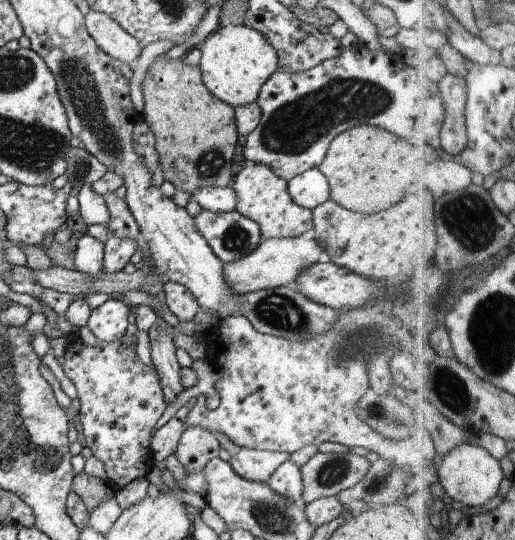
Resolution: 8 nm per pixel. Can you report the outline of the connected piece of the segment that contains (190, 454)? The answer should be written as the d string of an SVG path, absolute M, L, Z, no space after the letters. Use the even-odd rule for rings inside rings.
M195 426L184 429L175 453L185 472L196 474L205 468L207 462L218 457L220 449L218 440L211 432Z

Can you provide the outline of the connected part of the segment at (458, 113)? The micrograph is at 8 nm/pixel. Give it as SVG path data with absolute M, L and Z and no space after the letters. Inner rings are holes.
M450 72L441 82L441 90L447 108L443 145L448 153L462 154L470 144L468 104L471 87L469 78Z

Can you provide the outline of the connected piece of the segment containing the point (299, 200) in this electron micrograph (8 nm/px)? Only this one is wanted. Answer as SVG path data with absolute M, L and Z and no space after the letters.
M310 168L287 181L292 200L301 207L312 210L331 198L331 190L326 176L319 168Z

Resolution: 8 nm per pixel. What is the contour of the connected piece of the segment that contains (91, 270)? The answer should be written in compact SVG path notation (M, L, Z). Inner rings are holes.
M87 234L76 240L74 253L75 270L82 274L98 278L104 274L103 250L105 243Z

